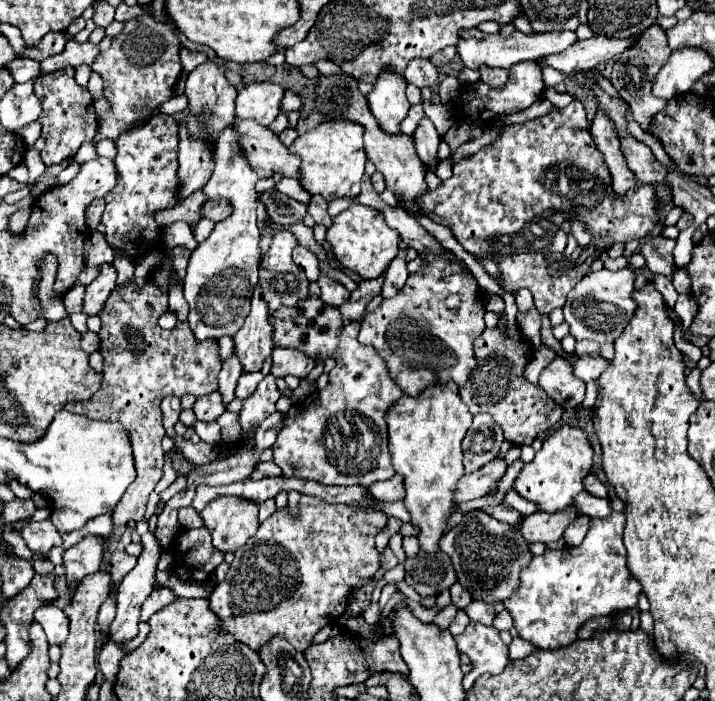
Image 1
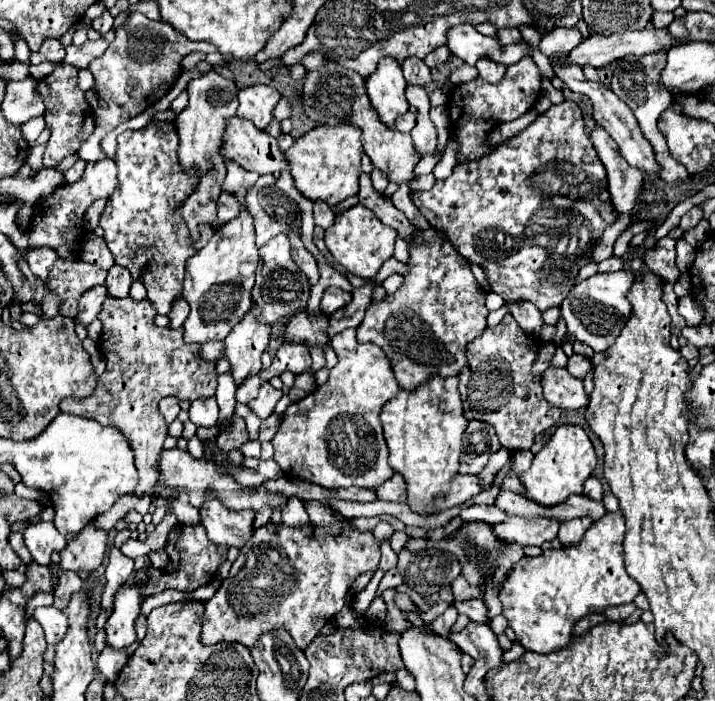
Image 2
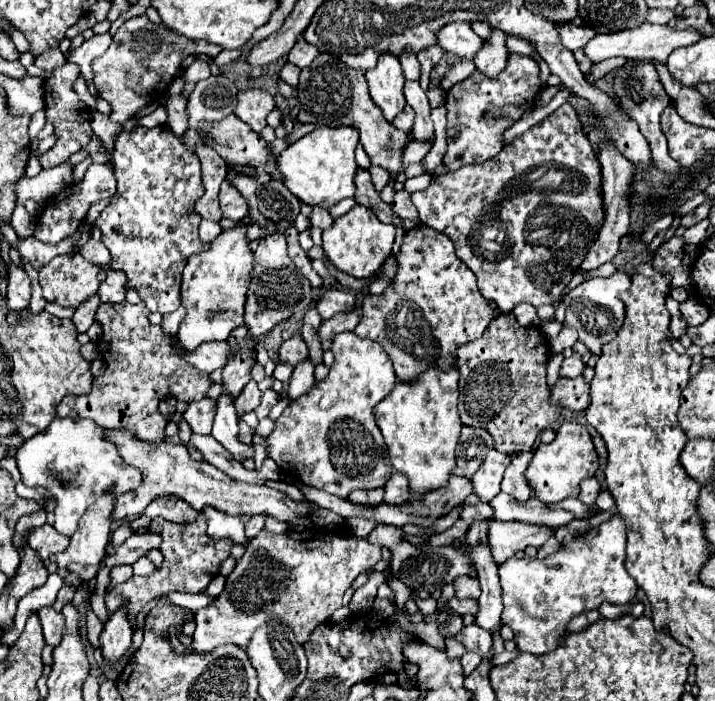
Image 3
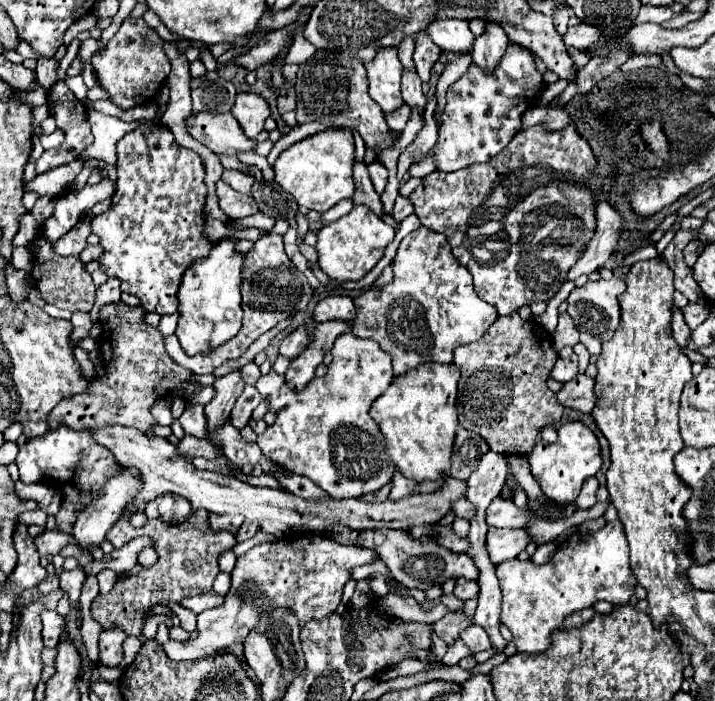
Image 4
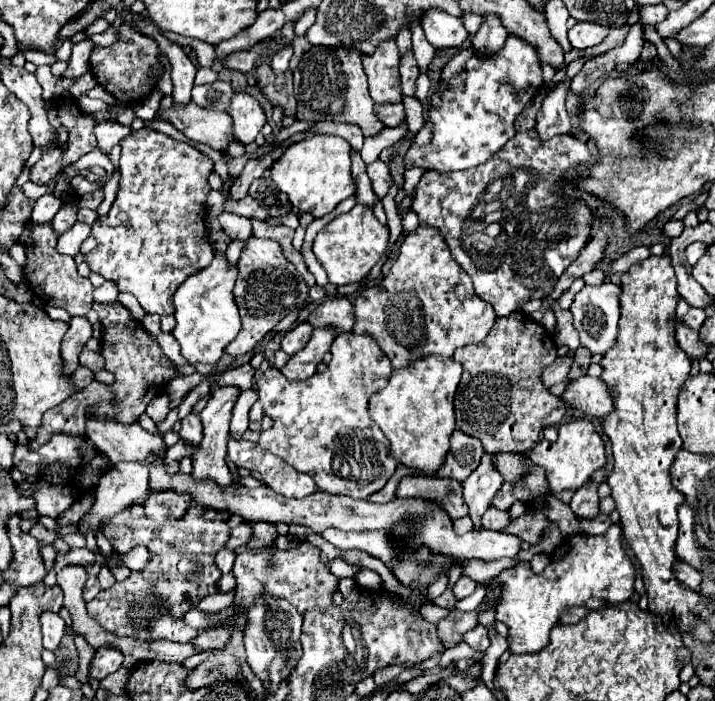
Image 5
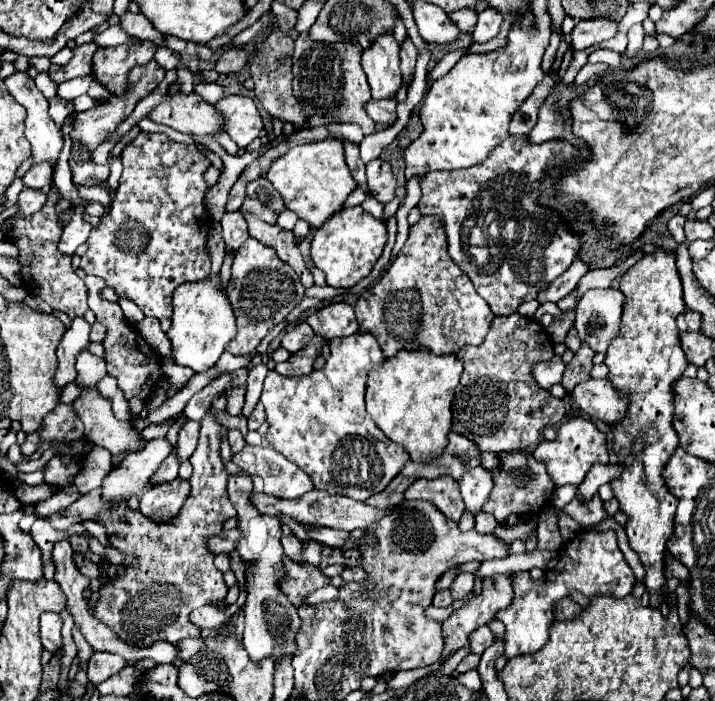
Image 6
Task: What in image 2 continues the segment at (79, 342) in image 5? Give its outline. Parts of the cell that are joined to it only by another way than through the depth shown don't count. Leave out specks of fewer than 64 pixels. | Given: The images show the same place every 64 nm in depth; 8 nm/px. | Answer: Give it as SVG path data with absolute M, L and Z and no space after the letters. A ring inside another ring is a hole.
M104 284L92 288L90 292L86 292L80 298L80 302L78 302L78 314L76 314L74 320L80 322L80 324L84 324L84 326L88 326L98 316L104 300L106 300L106 288L104 288Z

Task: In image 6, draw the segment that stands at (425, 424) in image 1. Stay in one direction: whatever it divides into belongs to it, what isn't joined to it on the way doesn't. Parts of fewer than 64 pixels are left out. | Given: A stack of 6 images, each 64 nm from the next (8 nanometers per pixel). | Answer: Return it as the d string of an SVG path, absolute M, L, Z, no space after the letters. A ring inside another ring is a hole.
M426 348L398 352L392 360L384 360L368 372L366 410L388 438L410 454L410 460L428 462L448 444L450 406L460 374L462 364L456 354L434 354Z

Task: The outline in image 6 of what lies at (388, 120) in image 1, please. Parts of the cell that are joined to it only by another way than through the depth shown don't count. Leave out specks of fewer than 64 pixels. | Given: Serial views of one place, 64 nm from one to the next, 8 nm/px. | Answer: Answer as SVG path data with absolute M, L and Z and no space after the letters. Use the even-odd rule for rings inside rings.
M392 34L376 36L372 40L372 48L362 52L362 68L366 72L372 98L394 98L396 90L402 86L402 72L400 72L400 58L398 58L400 44Z

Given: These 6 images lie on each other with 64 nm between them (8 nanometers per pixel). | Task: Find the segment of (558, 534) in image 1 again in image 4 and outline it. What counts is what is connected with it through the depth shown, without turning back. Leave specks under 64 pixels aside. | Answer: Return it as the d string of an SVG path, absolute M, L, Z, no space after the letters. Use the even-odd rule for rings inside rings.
M488 528L486 532L486 544L488 544L488 556L492 564L502 564L504 560L516 558L530 538L522 528Z

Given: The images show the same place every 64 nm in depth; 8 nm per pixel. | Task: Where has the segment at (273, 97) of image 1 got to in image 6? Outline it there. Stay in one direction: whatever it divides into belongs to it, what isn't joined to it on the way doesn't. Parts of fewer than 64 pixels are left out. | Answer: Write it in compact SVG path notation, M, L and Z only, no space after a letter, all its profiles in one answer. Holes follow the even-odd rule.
M224 96L214 108L224 116L224 132L240 146L246 148L262 130L262 118L256 102L248 96Z

